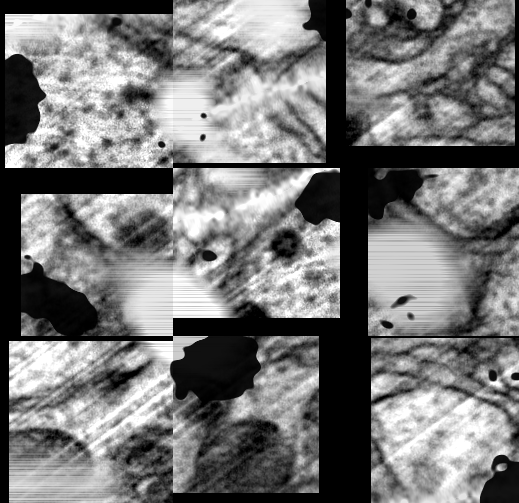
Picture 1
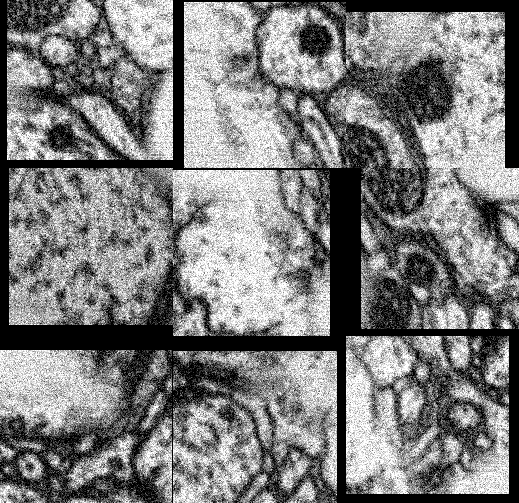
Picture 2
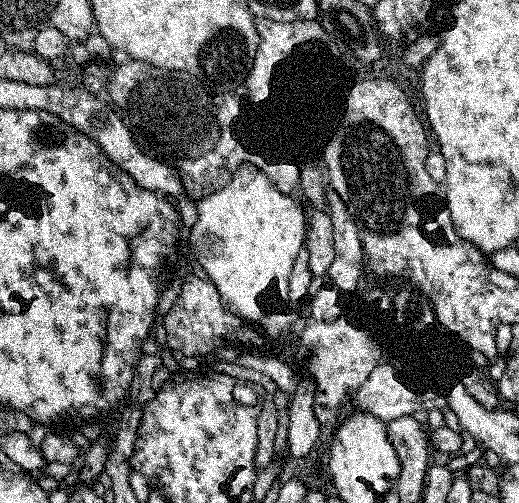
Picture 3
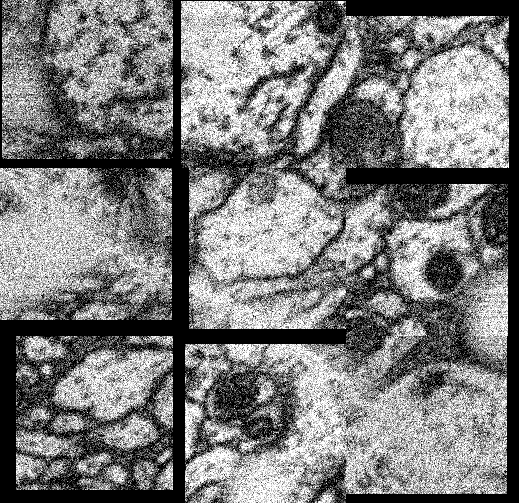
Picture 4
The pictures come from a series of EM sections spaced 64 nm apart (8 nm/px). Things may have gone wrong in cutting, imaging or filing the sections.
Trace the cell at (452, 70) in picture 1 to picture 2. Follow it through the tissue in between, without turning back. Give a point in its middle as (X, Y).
(464, 416)

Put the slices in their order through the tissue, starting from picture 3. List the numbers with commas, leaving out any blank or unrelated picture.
3, 4, 1, 2

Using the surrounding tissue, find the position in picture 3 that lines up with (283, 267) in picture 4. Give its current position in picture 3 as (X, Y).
(290, 239)

